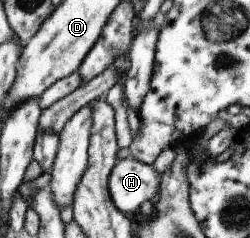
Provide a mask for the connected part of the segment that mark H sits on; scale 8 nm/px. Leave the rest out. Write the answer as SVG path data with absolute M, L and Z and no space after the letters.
M133 156L121 159L109 178L113 202L121 212L138 219L141 204L156 201L161 180L161 174L152 165Z

